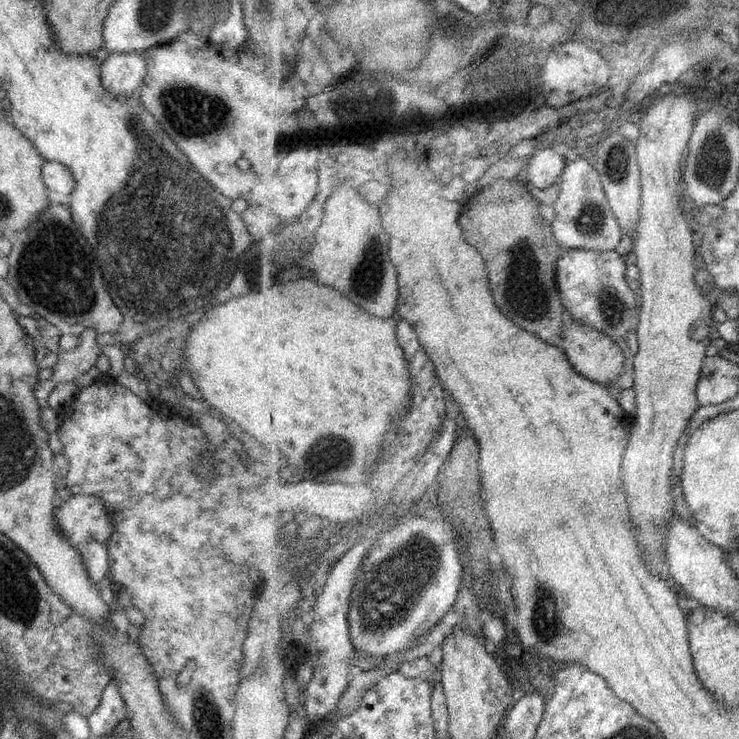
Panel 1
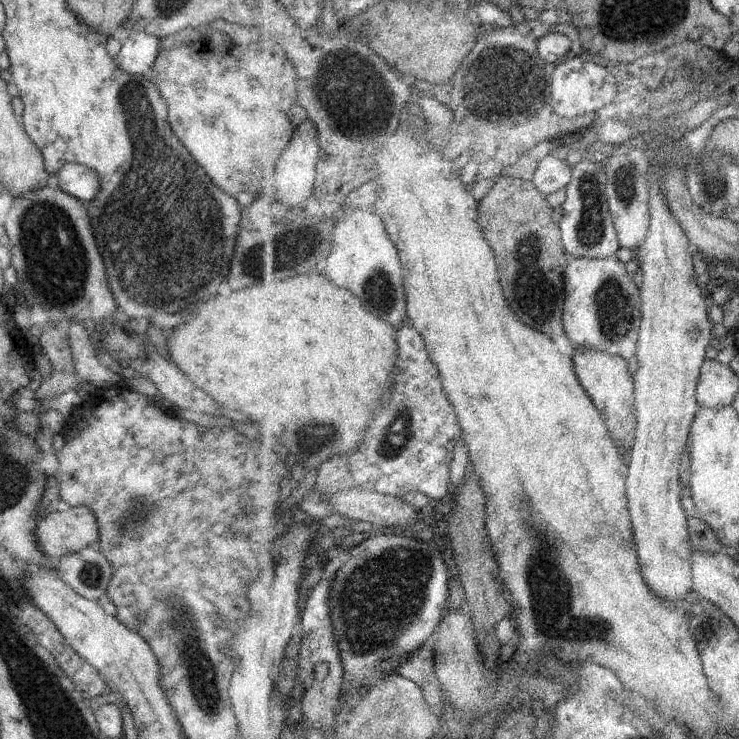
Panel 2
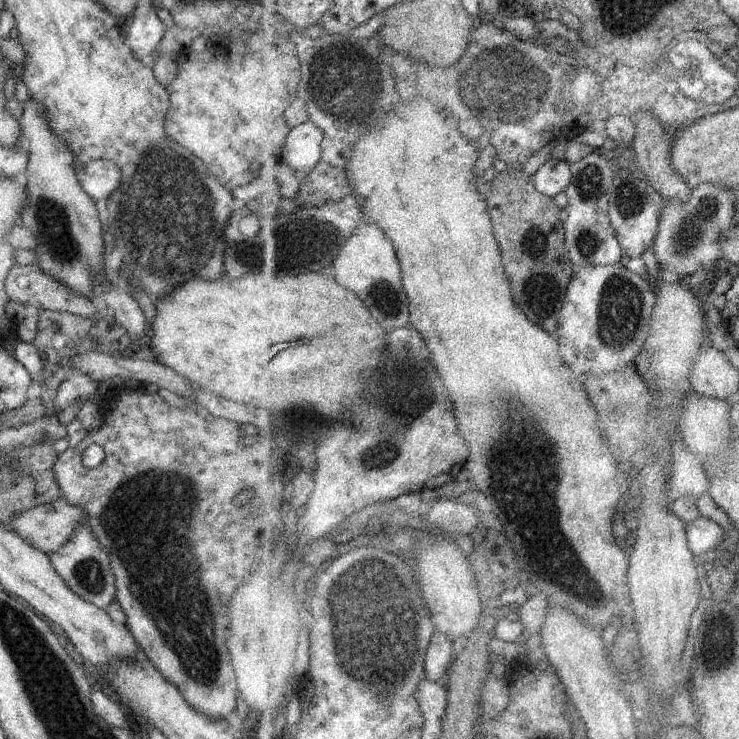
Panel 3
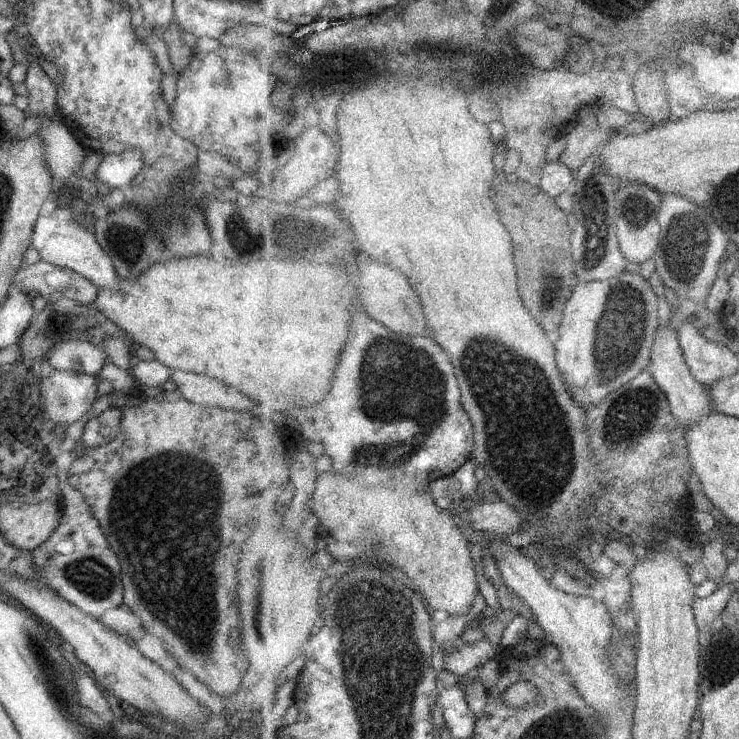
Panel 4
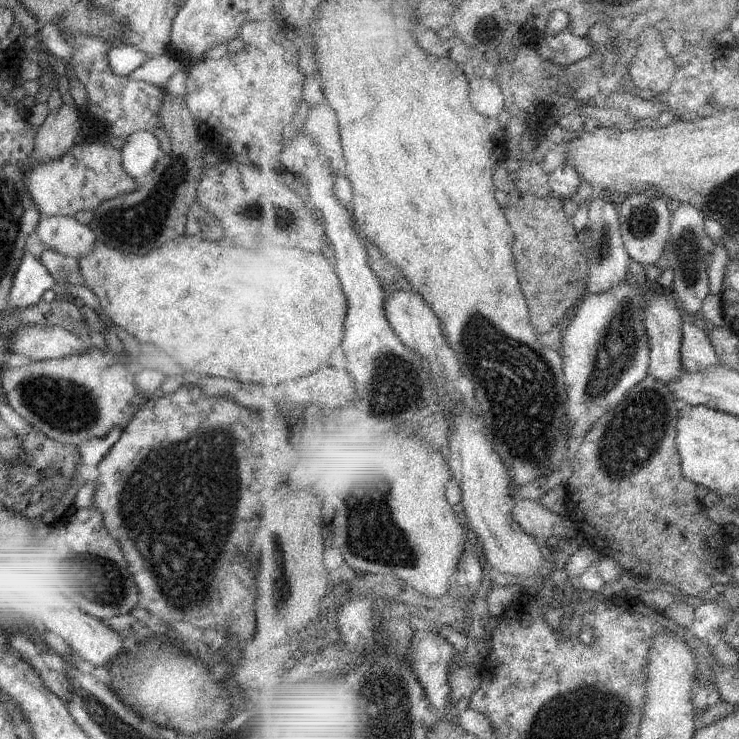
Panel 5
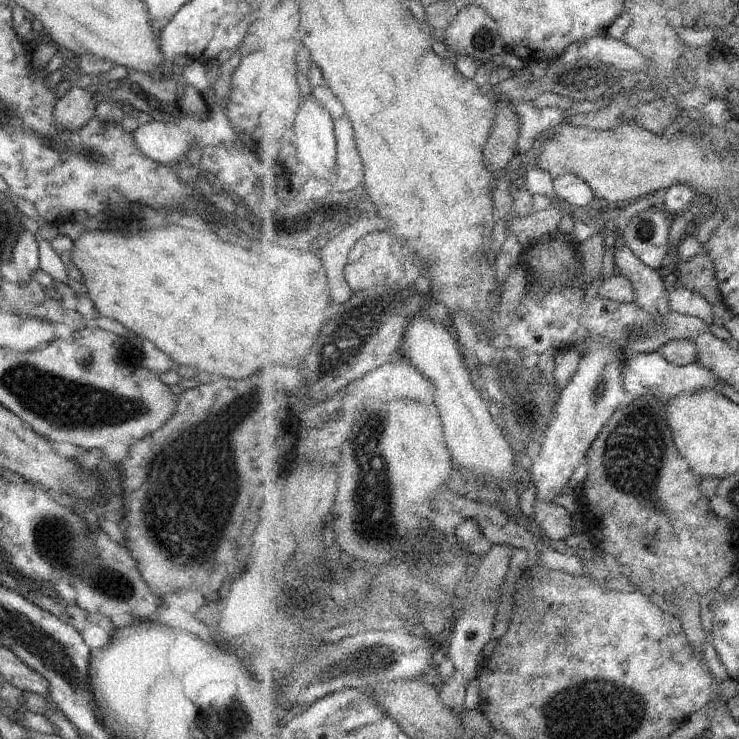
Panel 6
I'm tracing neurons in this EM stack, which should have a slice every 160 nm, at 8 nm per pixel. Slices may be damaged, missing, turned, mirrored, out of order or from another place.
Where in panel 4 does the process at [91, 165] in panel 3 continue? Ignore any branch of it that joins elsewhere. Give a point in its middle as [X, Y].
[118, 170]

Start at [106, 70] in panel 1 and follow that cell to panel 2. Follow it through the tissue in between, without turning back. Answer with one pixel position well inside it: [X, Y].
[139, 50]

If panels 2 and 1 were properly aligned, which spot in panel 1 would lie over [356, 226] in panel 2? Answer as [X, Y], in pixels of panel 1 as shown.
[351, 228]

